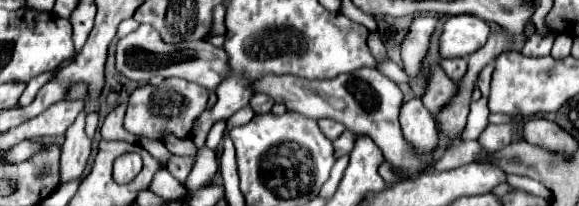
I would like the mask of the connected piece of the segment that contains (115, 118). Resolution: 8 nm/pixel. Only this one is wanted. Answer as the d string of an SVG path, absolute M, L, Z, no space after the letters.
M117 105L109 115L105 118L105 121L100 129L100 135L103 140L123 140L123 141L139 141L135 135L131 135L129 131L123 129L123 115L125 115L125 105Z

